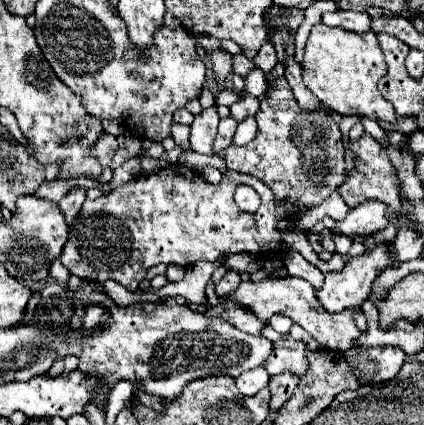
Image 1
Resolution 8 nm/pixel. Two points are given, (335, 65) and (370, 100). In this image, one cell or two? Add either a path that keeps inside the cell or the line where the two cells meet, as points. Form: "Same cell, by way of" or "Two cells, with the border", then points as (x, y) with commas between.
Same cell, by way of (364, 81)

